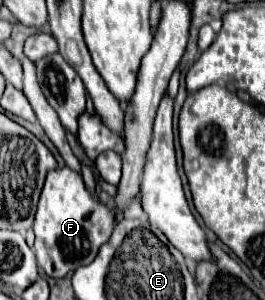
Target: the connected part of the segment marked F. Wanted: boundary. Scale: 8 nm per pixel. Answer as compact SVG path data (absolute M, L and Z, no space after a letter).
M69 167L47 173L33 223L33 251L37 255L37 265L45 271L47 277L61 279L73 273L77 267L89 265L95 259L99 247L109 241L113 227L115 213L109 211L95 195L89 195L81 173L75 173Z

